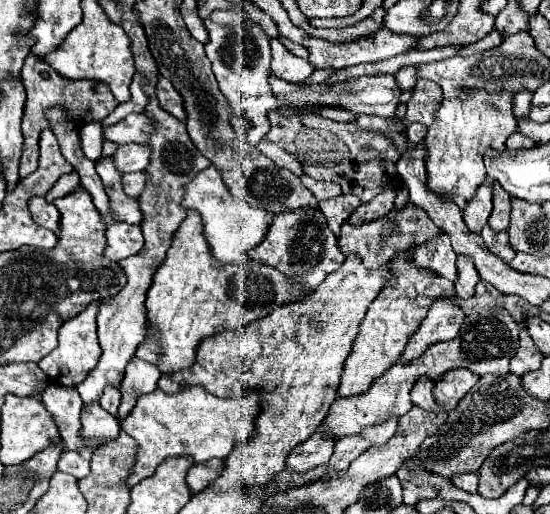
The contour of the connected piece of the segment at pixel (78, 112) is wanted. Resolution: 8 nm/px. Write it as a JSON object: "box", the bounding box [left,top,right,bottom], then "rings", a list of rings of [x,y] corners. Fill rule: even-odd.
{"box":[20,57,118,177],"rings":[[[26,57],[22,73],[20,73],[22,85],[26,89],[26,105],[24,105],[24,117],[22,117],[22,135],[24,135],[24,145],[22,145],[22,157],[20,157],[20,177],[30,175],[30,171],[36,167],[36,143],[40,137],[40,131],[50,127],[50,121],[46,119],[46,111],[52,107],[62,107],[68,111],[68,117],[78,123],[78,125],[88,125],[92,121],[102,121],[112,113],[118,103],[114,101],[112,93],[106,89],[106,85],[94,85],[90,81],[62,81],[50,65],[44,61],[34,61],[34,57]]]}

